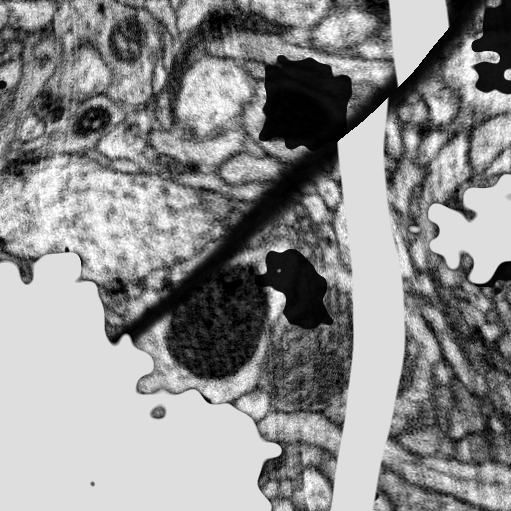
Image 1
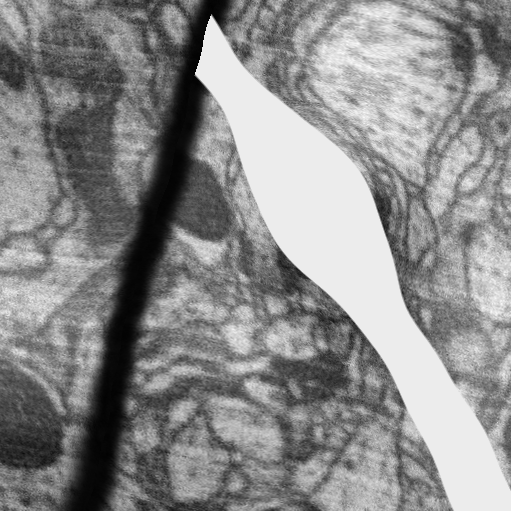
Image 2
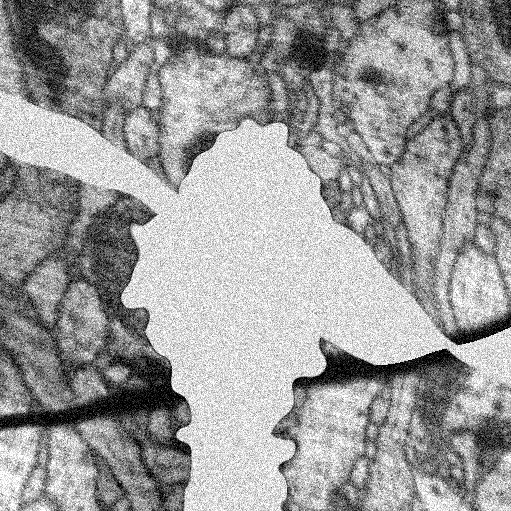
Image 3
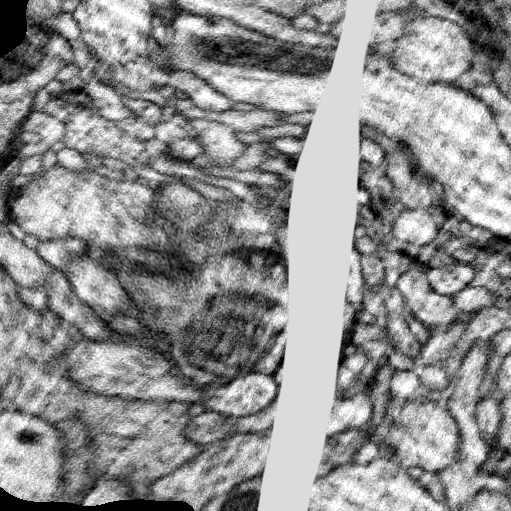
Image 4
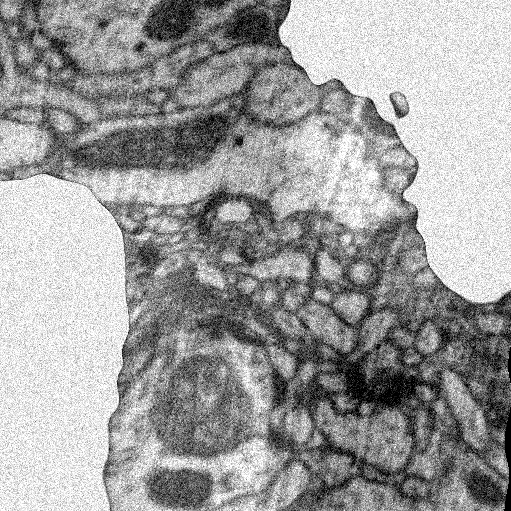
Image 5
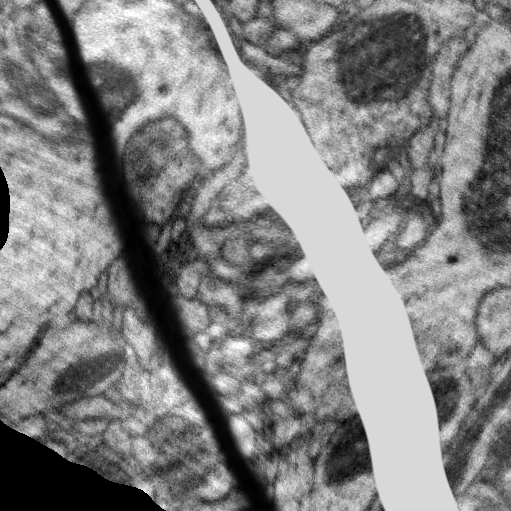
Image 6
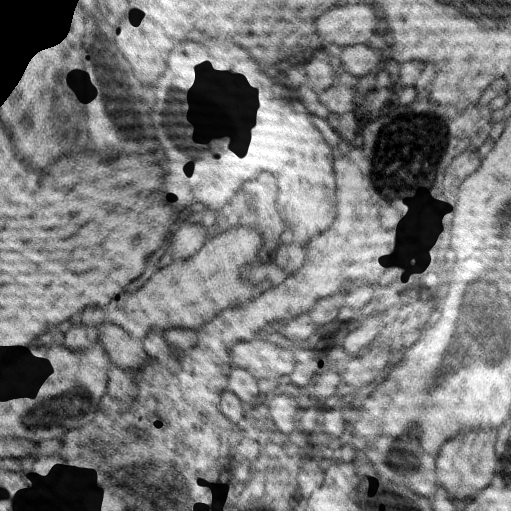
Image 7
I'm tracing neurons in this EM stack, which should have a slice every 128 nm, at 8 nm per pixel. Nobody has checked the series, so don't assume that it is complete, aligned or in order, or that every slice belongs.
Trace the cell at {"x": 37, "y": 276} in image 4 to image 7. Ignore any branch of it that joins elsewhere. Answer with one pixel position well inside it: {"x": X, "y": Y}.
{"x": 346, "y": 26}

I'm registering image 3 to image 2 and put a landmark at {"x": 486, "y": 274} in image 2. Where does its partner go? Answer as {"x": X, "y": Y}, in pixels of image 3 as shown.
{"x": 465, "y": 275}

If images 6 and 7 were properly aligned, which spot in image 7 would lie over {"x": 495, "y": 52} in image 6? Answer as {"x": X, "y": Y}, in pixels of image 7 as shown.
{"x": 501, "y": 178}

